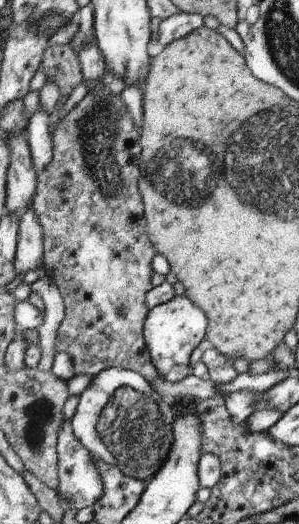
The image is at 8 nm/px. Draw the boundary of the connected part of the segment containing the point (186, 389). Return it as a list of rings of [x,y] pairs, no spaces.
[[[189,373],[183,380],[176,383],[169,382],[168,380],[158,378],[154,381],[152,387],[160,392],[162,395],[178,397],[193,397],[194,399],[208,399],[213,398],[215,395],[221,395],[223,398],[227,394],[220,394],[217,391],[217,384],[211,379],[203,380],[193,373]]]

